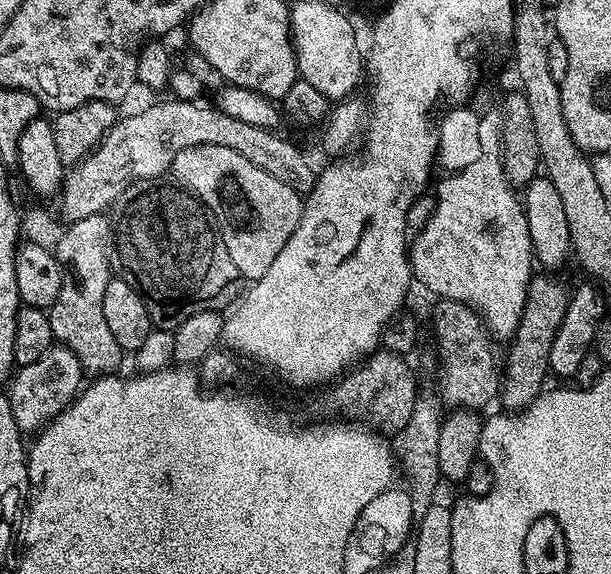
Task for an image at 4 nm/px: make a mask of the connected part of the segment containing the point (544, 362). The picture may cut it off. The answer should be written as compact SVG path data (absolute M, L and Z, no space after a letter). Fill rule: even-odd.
M550 274L533 277L528 286L526 306L523 307L522 318L519 319L518 330L509 341L508 360L504 362L501 377L499 401L512 412L527 407L543 391L543 382L548 378L548 362L550 345L565 316L568 305L568 288Z

